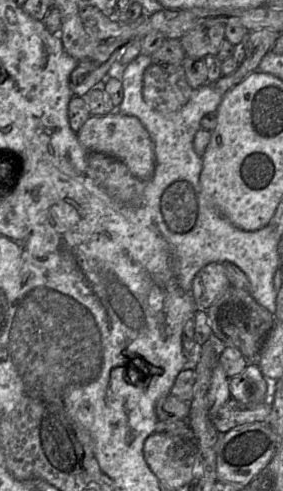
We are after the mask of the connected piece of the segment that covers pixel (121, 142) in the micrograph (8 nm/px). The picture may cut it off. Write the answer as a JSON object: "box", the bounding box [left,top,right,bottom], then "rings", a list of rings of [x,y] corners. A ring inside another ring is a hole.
{"box":[77,110,155,181],"rings":[[[114,110],[105,116],[90,116],[78,132],[77,139],[88,152],[96,152],[122,161],[128,170],[141,181],[150,180],[155,171],[154,145],[142,123],[133,116]]]}

